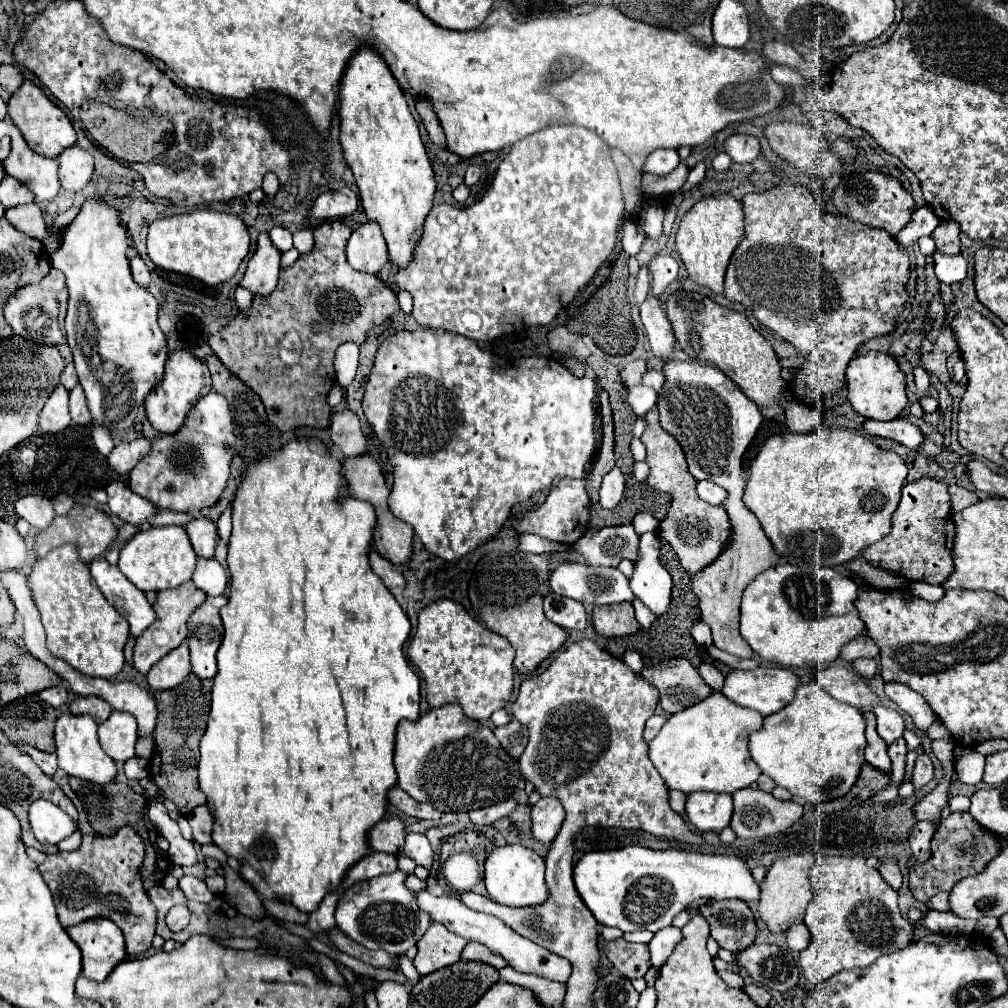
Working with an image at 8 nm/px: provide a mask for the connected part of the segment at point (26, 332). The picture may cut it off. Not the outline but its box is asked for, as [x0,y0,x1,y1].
[5,270,67,346]

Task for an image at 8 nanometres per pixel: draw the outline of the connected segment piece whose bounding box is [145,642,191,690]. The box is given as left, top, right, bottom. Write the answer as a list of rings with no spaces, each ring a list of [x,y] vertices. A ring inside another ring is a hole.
[[[183,642],[173,652],[169,652],[169,656],[163,656],[157,664],[153,664],[145,678],[151,690],[169,690],[181,684],[181,680],[185,680],[189,672],[191,672],[189,648]]]

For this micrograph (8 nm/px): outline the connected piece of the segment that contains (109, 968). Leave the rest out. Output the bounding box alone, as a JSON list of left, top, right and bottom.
[67,920,127,982]

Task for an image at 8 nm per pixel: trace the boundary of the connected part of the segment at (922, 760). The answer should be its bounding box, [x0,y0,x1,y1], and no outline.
[913,754,933,790]

